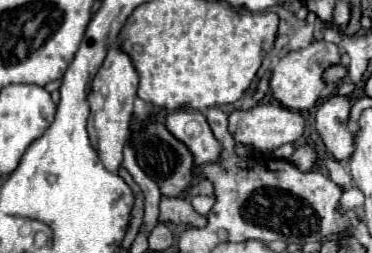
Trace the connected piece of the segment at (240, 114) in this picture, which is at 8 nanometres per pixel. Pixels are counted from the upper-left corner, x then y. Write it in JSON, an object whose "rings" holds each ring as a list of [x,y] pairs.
{"rings":[[[259,103],[249,111],[235,109],[229,115],[229,133],[233,135],[233,139],[243,145],[253,145],[263,153],[271,153],[283,143],[293,143],[303,133],[303,127],[305,119],[301,117],[299,111],[289,111],[281,105],[269,105],[269,103]]]}

